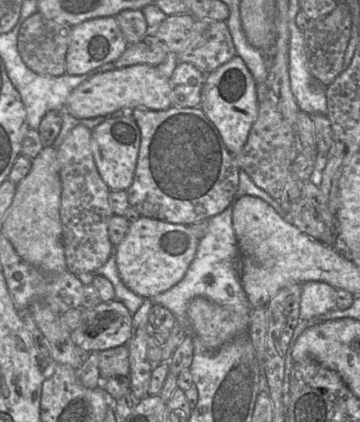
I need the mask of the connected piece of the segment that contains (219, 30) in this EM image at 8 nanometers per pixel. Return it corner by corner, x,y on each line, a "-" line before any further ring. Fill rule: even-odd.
195,20
190,33
190,43
181,52
156,67
170,78
178,62
193,64
202,73
209,74
231,60
236,49
226,21

